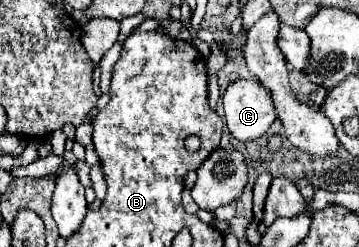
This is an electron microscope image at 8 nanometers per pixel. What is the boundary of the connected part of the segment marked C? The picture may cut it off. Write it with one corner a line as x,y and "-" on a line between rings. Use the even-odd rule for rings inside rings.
256,79
234,81
226,89
222,101
226,125
238,141
262,137
276,119
272,99

